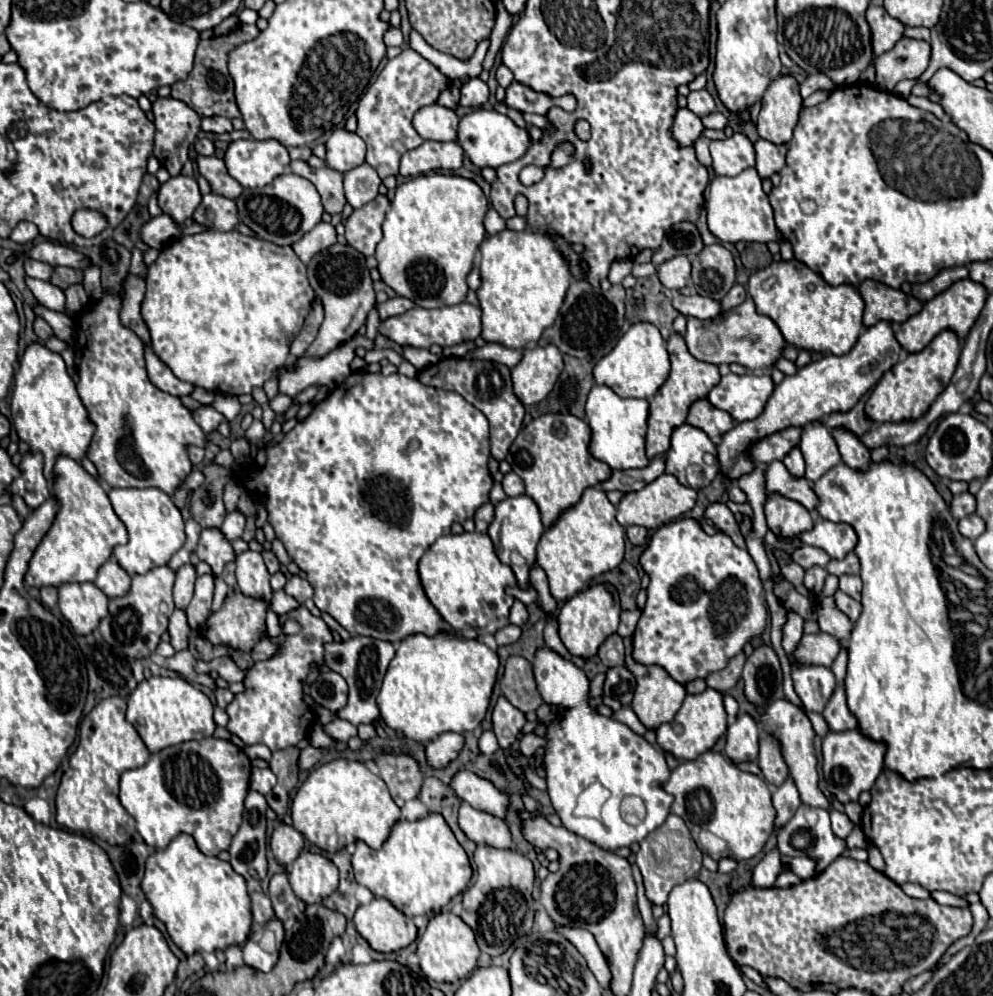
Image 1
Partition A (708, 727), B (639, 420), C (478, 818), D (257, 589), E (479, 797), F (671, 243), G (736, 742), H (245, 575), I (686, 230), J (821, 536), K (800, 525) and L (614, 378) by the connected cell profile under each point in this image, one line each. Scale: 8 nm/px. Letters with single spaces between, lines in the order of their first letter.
A
B
C
D H
E
F I
G
J
K
L

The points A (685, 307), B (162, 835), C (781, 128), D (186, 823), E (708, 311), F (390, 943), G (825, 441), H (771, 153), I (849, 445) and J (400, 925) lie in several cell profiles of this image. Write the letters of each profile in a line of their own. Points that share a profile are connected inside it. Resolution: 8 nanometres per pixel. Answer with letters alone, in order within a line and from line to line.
A E
B D
C
F J
G
H
I

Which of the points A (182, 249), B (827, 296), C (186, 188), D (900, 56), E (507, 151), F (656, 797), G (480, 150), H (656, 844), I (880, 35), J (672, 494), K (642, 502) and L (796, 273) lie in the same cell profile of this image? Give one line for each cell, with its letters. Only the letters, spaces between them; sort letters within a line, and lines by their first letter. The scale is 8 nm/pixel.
A
B L
C
D
E G
F
H
I
J K

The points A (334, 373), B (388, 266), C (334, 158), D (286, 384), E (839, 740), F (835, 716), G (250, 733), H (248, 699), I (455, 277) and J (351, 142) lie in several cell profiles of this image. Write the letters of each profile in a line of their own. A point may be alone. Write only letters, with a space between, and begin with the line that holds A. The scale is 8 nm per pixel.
A D
B I
C J
E
F
G H

